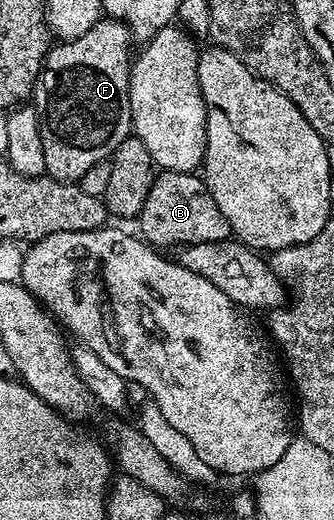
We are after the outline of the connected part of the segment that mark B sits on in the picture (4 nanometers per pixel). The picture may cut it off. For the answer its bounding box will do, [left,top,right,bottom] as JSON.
[136,172,232,247]

